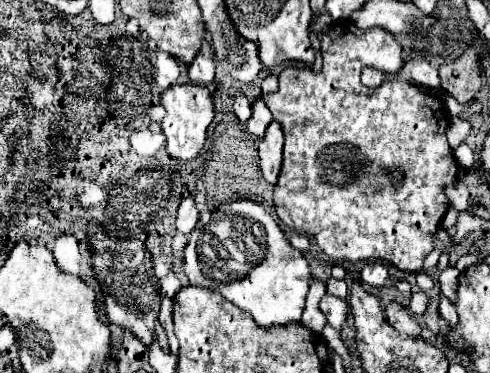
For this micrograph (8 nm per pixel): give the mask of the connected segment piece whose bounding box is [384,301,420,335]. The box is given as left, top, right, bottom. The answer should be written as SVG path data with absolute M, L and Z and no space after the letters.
M390 301L390 303L386 305L384 313L386 313L388 323L394 325L400 333L404 333L404 335L420 335L418 323L414 321L414 317L412 317L400 303Z

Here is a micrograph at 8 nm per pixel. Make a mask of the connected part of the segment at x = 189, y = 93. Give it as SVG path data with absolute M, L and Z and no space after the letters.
M172 85L168 91L162 93L162 101L160 101L166 109L166 117L162 121L162 131L166 135L168 141L168 153L170 157L176 157L180 161L190 161L194 157L200 155L204 143L206 143L206 131L210 127L210 123L216 117L216 109L214 109L214 97L208 91L208 87L204 85Z

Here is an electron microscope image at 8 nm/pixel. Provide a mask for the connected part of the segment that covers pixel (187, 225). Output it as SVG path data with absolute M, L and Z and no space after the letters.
M186 197L180 207L178 207L178 219L176 219L176 229L184 235L190 235L192 229L196 227L198 223L198 209L196 208L194 199L192 197Z

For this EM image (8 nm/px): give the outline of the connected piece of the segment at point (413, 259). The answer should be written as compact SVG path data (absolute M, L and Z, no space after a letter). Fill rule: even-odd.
M378 27L370 29L370 31L354 29L354 31L344 31L338 37L332 37L332 35L324 33L324 35L320 35L320 43L322 43L322 57L324 57L322 71L314 73L314 69L310 69L310 67L304 67L304 69L286 67L280 73L280 87L278 87L278 91L262 95L264 103L272 111L274 119L282 125L282 131L284 131L284 137L286 137L286 143L284 143L284 163L282 163L282 171L280 171L278 183L274 187L274 209L276 209L278 217L284 221L286 227L290 227L290 229L294 229L298 233L304 233L304 235L308 233L308 235L316 237L320 241L322 251L328 257L336 259L336 261L358 263L358 261L376 261L376 259L382 259L382 261L388 261L388 263L396 265L400 271L410 271L410 273L412 271L422 271L426 255L434 249L430 235L434 231L438 231L440 219L444 217L446 209L450 207L450 199L446 197L444 187L450 185L450 183L456 183L456 179L458 179L458 163L454 159L452 147L450 147L448 137L446 137L450 115L448 115L448 111L446 111L439 96L432 95L428 89L422 89L418 83L402 81L402 79L388 79L380 87L374 87L374 89L368 89L366 85L362 85L360 73L362 73L364 67L374 67L374 69L378 69L382 73L390 73L390 75L398 73L404 67L402 51L400 51L402 47L396 41L396 37L390 35L388 31L378 29ZM384 167L400 167L400 171L402 171L400 183L388 183L388 175L384 175Z

